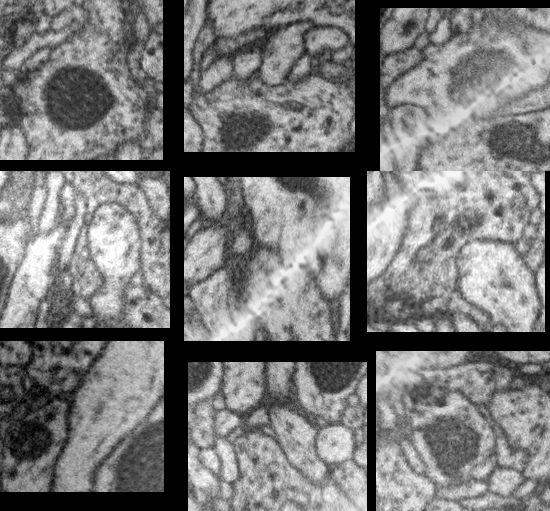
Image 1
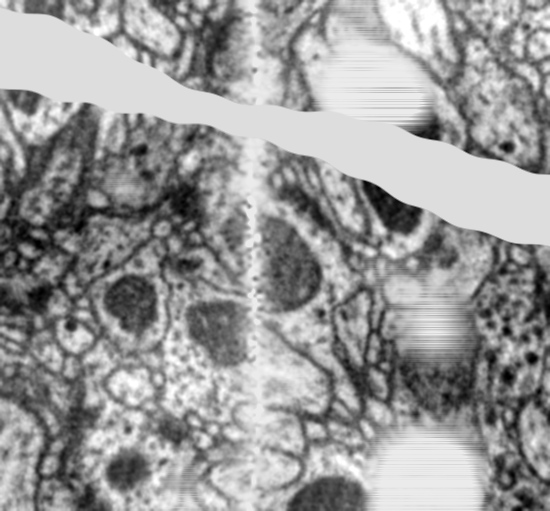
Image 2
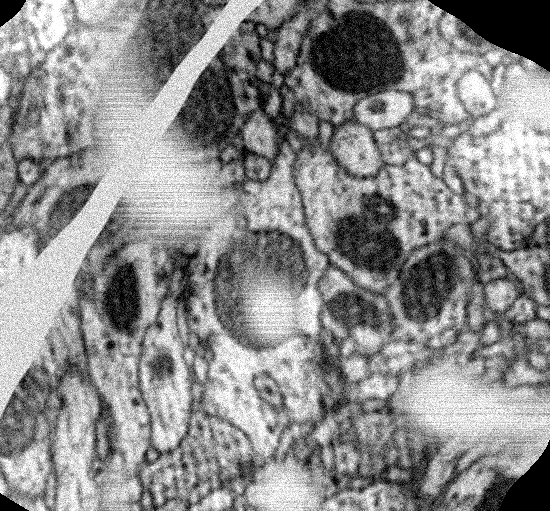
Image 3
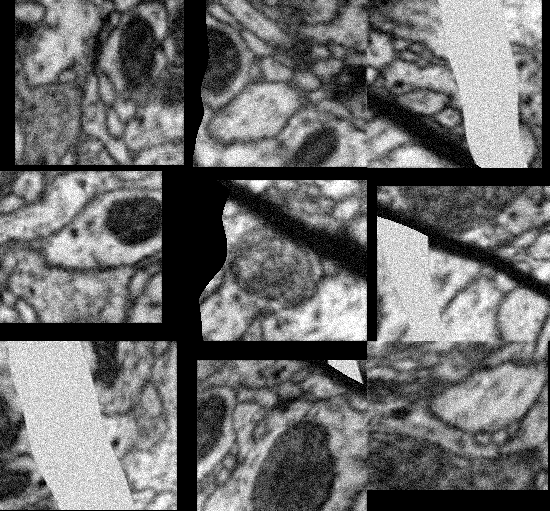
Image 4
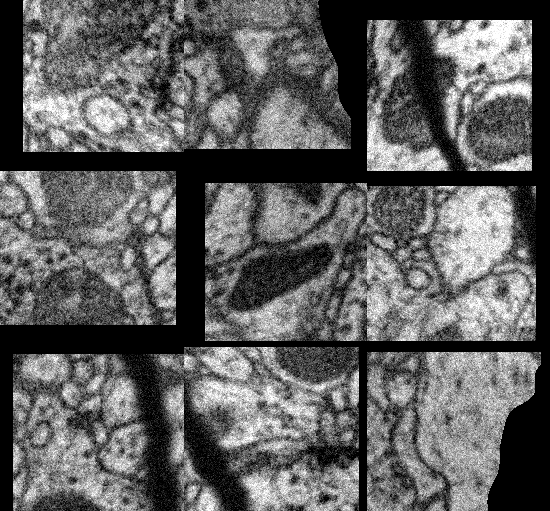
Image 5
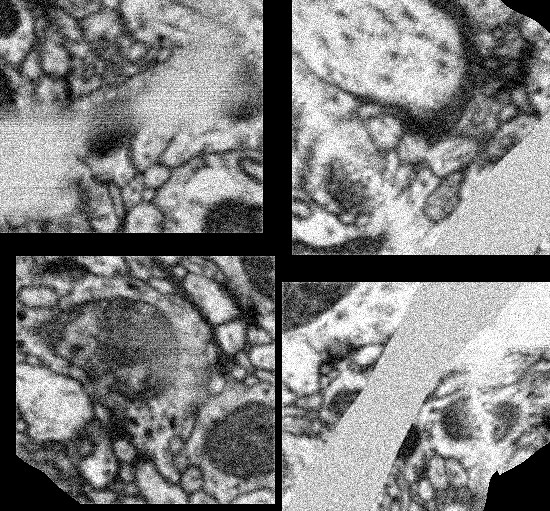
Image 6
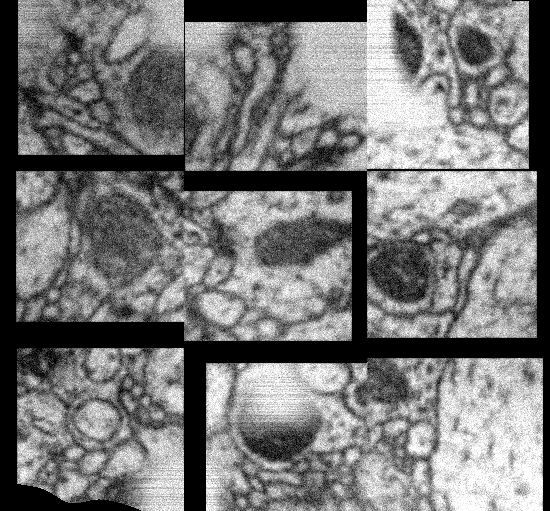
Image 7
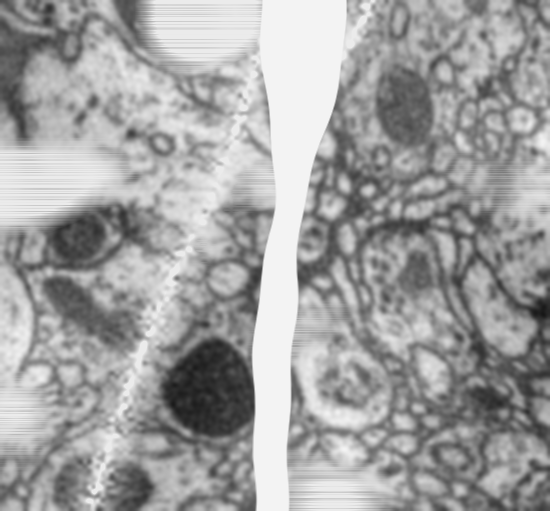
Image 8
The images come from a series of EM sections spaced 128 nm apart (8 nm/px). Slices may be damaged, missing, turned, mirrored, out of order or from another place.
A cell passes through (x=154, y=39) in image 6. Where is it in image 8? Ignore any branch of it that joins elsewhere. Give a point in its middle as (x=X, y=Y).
(x=211, y=389)

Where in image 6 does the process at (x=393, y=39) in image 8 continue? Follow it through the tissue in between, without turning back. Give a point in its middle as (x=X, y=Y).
(x=245, y=440)

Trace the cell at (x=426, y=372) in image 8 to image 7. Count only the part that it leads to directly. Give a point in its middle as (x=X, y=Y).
(x=103, y=361)

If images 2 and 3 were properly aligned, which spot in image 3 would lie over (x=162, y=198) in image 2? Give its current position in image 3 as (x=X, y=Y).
(x=328, y=393)

